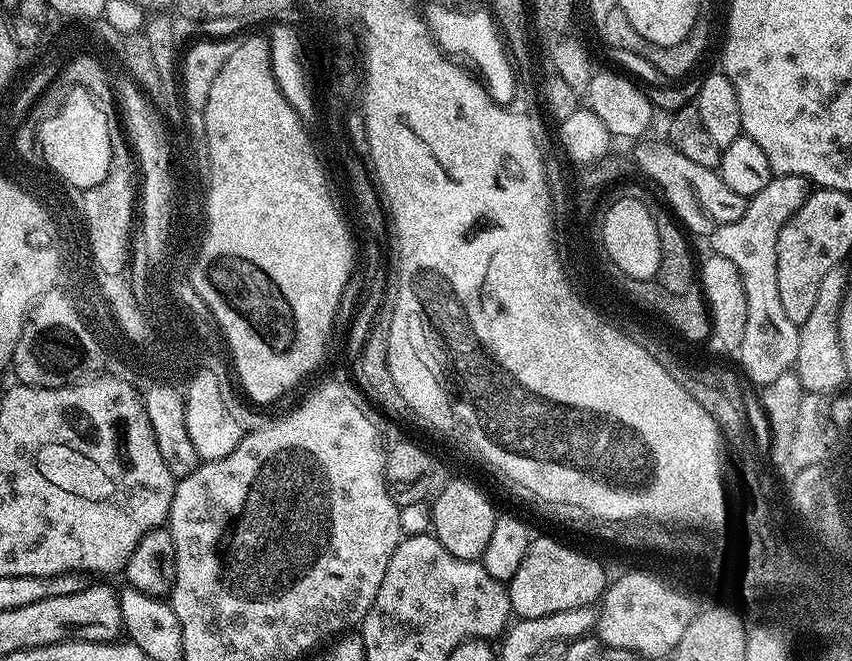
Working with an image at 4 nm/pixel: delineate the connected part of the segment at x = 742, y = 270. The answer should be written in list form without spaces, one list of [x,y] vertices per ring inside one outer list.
[[[773,175],[771,182],[756,196],[748,200],[748,209],[742,214],[739,224],[721,224],[711,233],[712,248],[715,255],[730,258],[734,266],[738,266],[738,274],[742,278],[742,286],[746,290],[746,330],[738,345],[740,364],[744,372],[758,386],[773,384],[776,379],[791,373],[799,358],[800,330],[797,324],[786,318],[786,310],[782,310],[782,298],[778,298],[778,234],[782,234],[782,226],[806,202],[810,191],[807,176]]]

